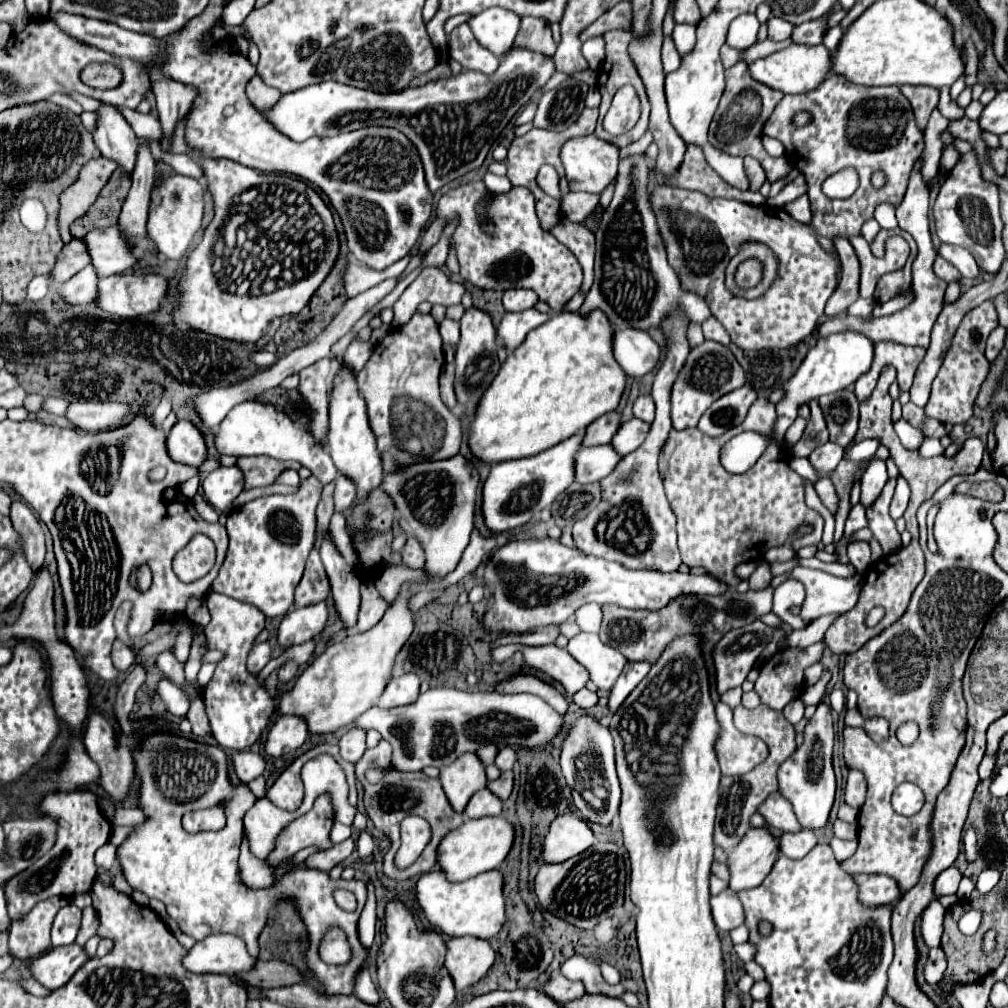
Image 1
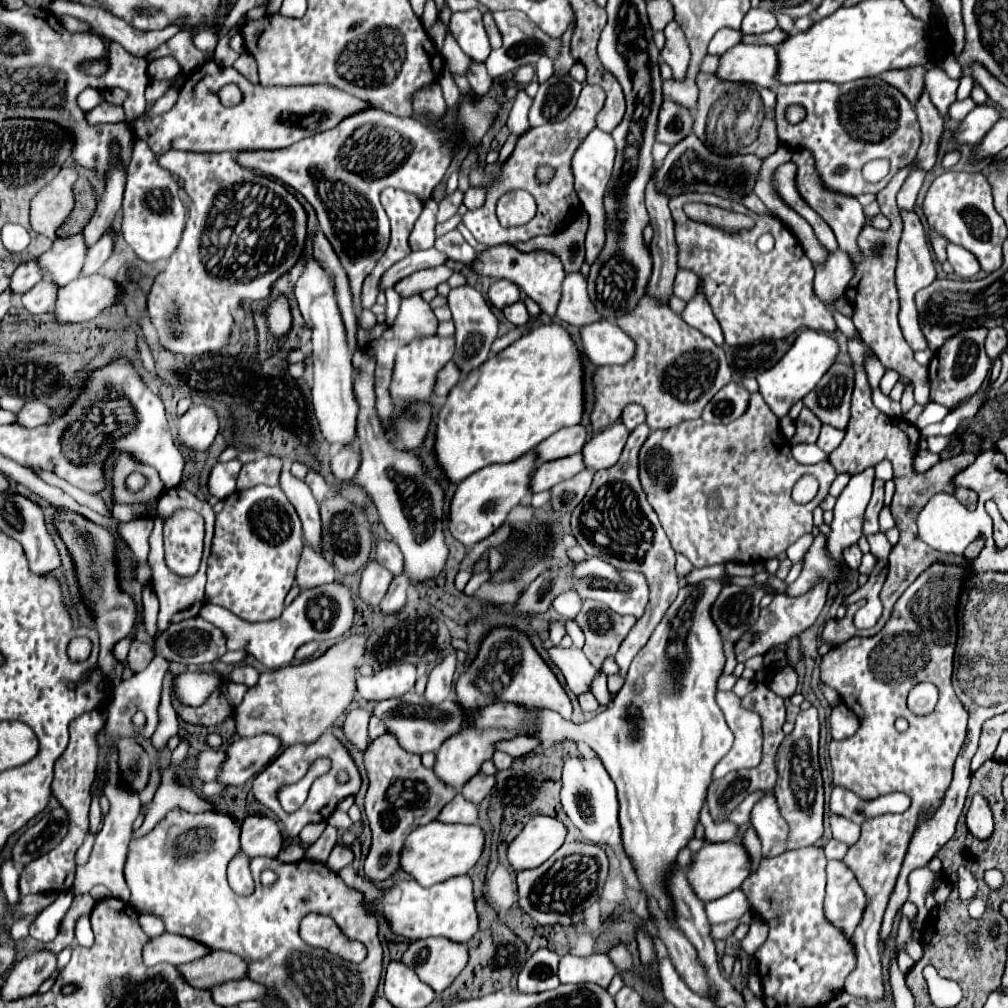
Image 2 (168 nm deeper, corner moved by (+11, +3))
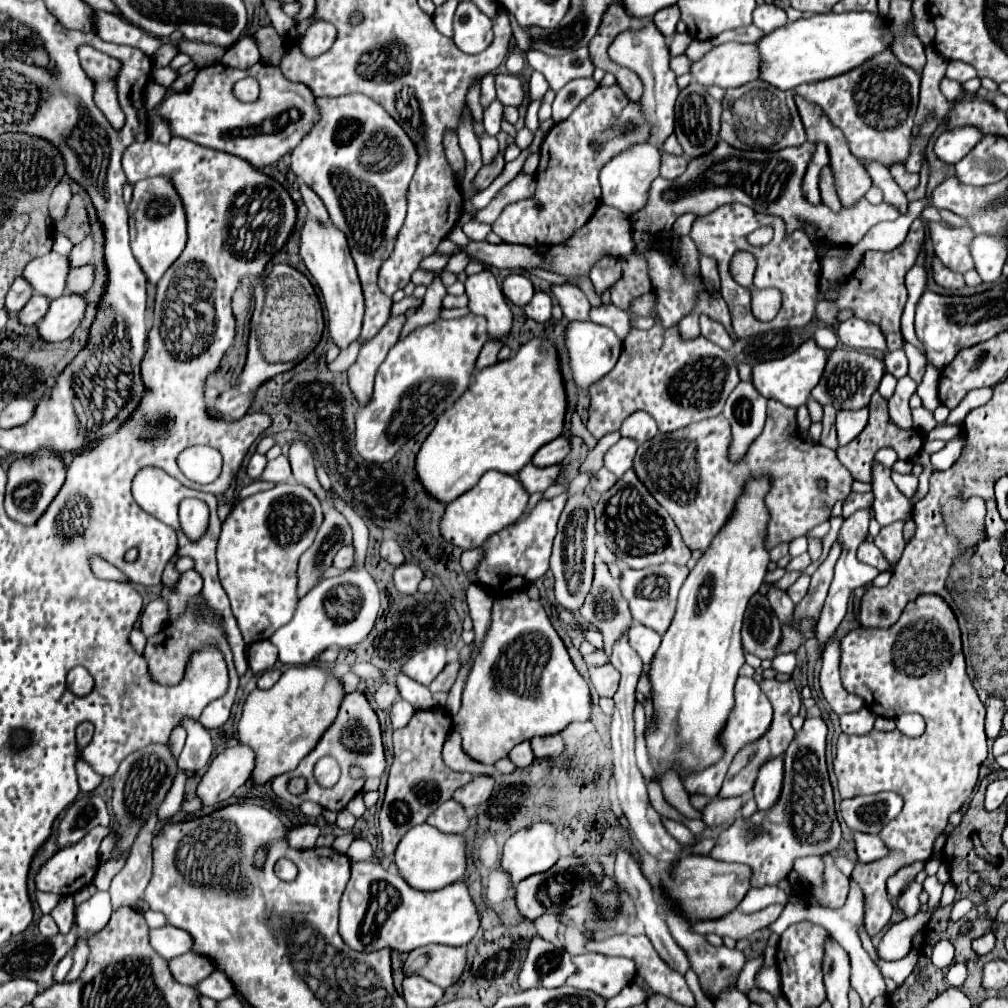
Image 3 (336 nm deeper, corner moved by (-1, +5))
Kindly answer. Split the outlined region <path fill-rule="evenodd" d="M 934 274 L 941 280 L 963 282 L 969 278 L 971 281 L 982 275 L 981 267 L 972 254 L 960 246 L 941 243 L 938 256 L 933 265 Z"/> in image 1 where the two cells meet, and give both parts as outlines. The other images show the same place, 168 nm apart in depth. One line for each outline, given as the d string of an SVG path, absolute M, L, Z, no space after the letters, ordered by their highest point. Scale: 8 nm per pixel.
M941 243L938 255L955 266L956 270L961 273L963 281L966 281L967 278L969 278L968 281L971 281L983 274L981 267L978 266L972 254L969 253L967 249L963 249L960 246Z
M940 255L935 259L933 271L934 274L936 274L936 277L941 278L941 280L946 281L947 283L950 283L951 281L963 282L961 273L956 270L953 264L944 260Z

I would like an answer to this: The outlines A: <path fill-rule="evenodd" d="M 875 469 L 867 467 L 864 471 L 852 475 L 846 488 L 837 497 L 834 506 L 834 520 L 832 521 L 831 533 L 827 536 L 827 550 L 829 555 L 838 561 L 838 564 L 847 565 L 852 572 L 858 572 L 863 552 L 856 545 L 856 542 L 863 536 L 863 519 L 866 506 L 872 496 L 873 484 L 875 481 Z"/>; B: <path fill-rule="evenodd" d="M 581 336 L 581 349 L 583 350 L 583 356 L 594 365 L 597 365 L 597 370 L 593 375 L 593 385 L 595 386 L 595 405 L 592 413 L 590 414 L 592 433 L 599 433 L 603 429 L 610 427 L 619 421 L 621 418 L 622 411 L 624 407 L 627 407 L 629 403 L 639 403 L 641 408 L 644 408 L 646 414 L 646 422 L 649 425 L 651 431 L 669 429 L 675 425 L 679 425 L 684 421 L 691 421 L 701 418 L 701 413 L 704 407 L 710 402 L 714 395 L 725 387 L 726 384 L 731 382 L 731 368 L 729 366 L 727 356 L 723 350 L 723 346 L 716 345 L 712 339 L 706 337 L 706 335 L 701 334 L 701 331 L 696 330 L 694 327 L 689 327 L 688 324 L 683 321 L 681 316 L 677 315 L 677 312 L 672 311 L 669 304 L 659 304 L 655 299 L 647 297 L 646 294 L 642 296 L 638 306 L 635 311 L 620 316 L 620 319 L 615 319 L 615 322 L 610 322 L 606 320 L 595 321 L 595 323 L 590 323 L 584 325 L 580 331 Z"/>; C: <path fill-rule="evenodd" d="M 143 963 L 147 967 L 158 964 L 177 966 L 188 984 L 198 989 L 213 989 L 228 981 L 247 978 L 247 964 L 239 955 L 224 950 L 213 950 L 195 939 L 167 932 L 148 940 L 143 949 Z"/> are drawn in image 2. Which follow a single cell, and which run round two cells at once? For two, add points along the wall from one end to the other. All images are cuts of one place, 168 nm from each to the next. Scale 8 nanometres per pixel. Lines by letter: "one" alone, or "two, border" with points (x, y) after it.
A: two, border (855, 544), (849, 544), (841, 552), (843, 563)
B: two, border (615, 321), (634, 341), (635, 351), (632, 357), (622, 365), (608, 364), (598, 366)
C: two, border (213, 950), (200, 958), (177, 966)

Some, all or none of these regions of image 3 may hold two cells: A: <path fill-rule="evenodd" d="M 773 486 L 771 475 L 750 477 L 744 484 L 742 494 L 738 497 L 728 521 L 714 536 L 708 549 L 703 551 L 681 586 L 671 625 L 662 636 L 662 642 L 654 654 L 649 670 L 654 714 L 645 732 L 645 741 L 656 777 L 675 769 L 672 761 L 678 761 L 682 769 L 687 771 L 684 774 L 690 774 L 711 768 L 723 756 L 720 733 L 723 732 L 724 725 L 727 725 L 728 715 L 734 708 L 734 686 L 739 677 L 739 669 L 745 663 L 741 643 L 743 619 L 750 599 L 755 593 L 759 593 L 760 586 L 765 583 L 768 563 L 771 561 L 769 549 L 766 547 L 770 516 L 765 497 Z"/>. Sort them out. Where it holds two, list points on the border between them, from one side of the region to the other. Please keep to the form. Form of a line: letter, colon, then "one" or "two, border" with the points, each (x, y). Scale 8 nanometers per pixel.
A: one

